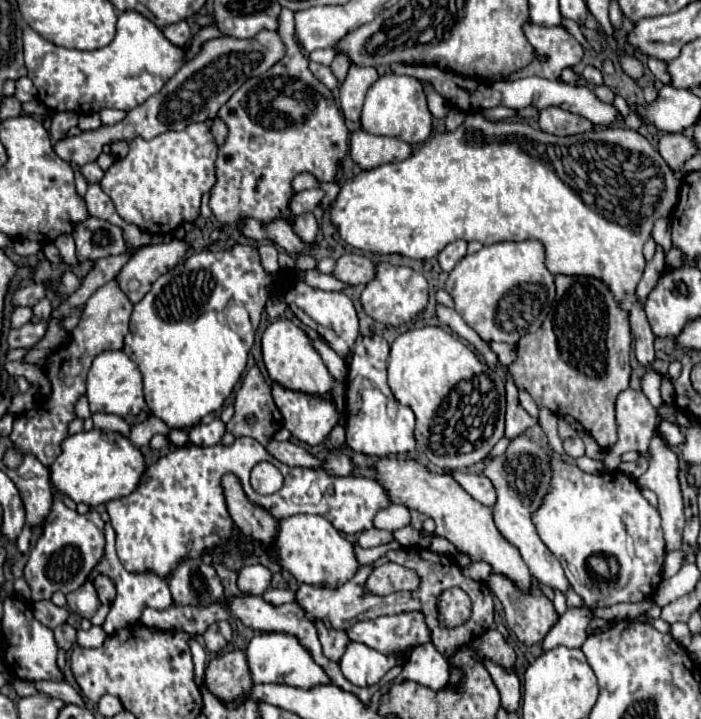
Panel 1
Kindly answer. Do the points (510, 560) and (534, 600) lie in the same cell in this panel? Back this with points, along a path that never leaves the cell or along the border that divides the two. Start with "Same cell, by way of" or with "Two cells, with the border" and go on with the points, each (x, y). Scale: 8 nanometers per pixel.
Two cells, with the border (492, 574), (508, 577), (508, 580), (511, 580), (512, 584), (515, 584), (516, 588), (523, 593), (528, 593), (532, 589), (532, 586), (535, 584)

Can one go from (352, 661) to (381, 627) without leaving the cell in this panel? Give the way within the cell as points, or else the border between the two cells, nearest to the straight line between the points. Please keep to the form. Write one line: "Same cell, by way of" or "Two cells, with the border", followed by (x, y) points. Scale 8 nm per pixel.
Two cells, with the border (352, 642), (367, 645), (371, 649), (376, 649), (376, 652), (383, 653), (384, 656), (405, 654), (410, 650)

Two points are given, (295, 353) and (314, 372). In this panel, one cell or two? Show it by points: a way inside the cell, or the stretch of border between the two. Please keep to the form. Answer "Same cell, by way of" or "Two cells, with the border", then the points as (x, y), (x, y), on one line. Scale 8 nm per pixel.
Same cell, by way of (307, 359)

